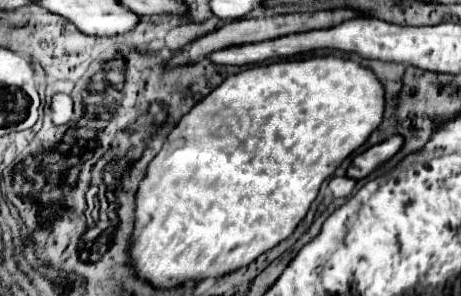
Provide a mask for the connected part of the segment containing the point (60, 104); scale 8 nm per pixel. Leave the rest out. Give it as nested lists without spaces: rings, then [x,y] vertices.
[[[58,93],[52,97],[52,103],[50,103],[50,111],[52,111],[52,121],[54,125],[66,125],[72,121],[72,99],[70,95],[64,95],[64,93]]]

